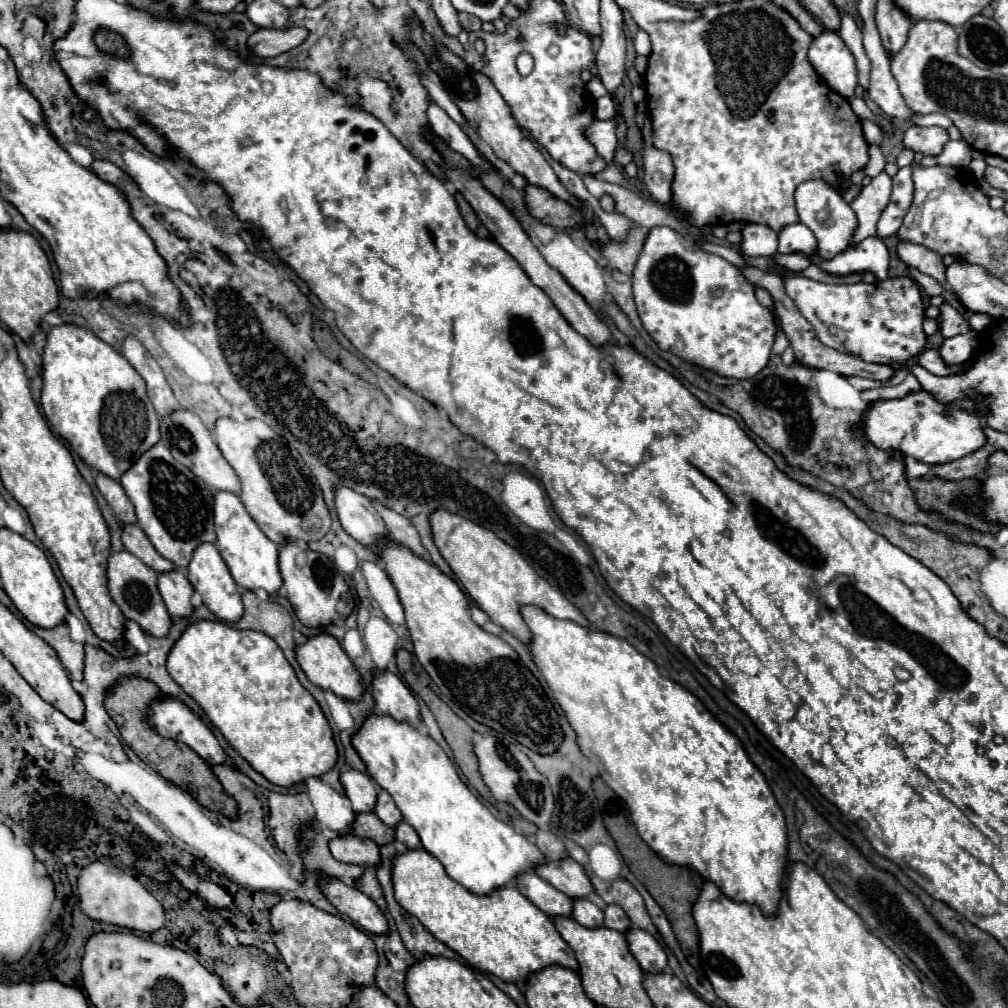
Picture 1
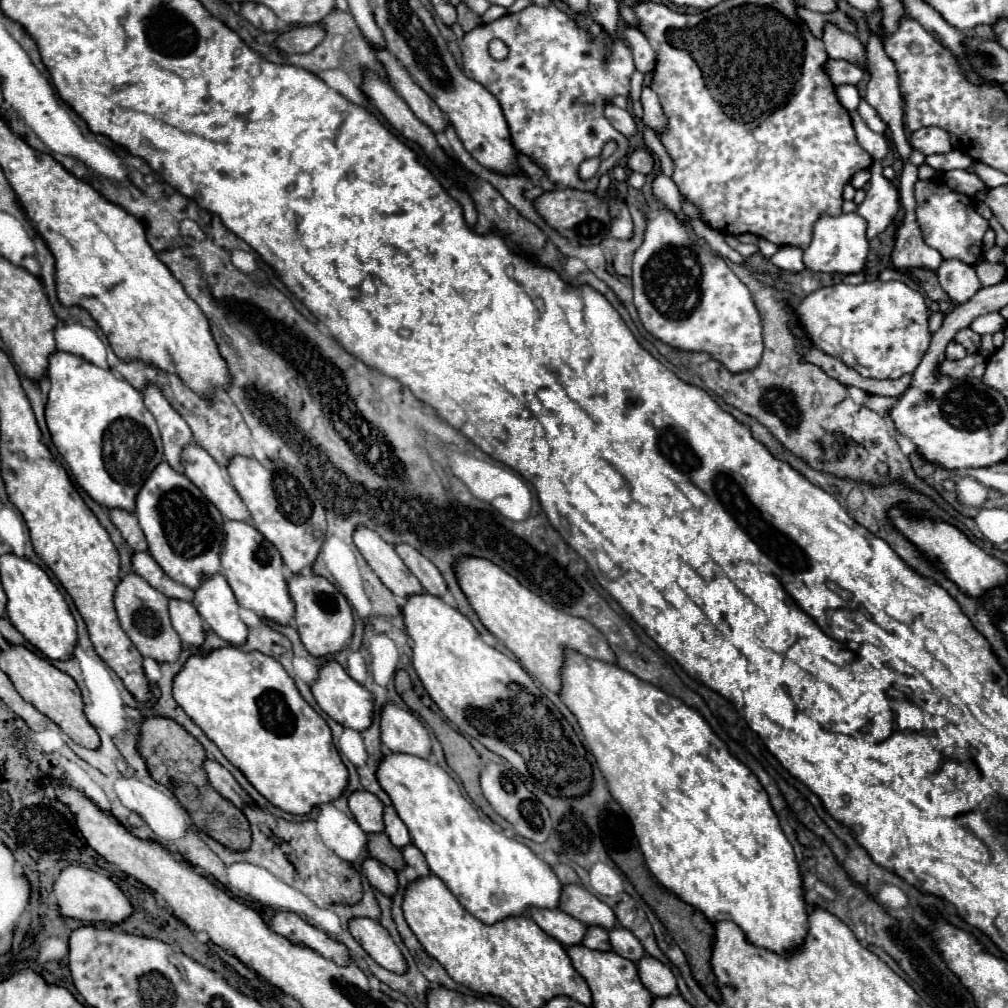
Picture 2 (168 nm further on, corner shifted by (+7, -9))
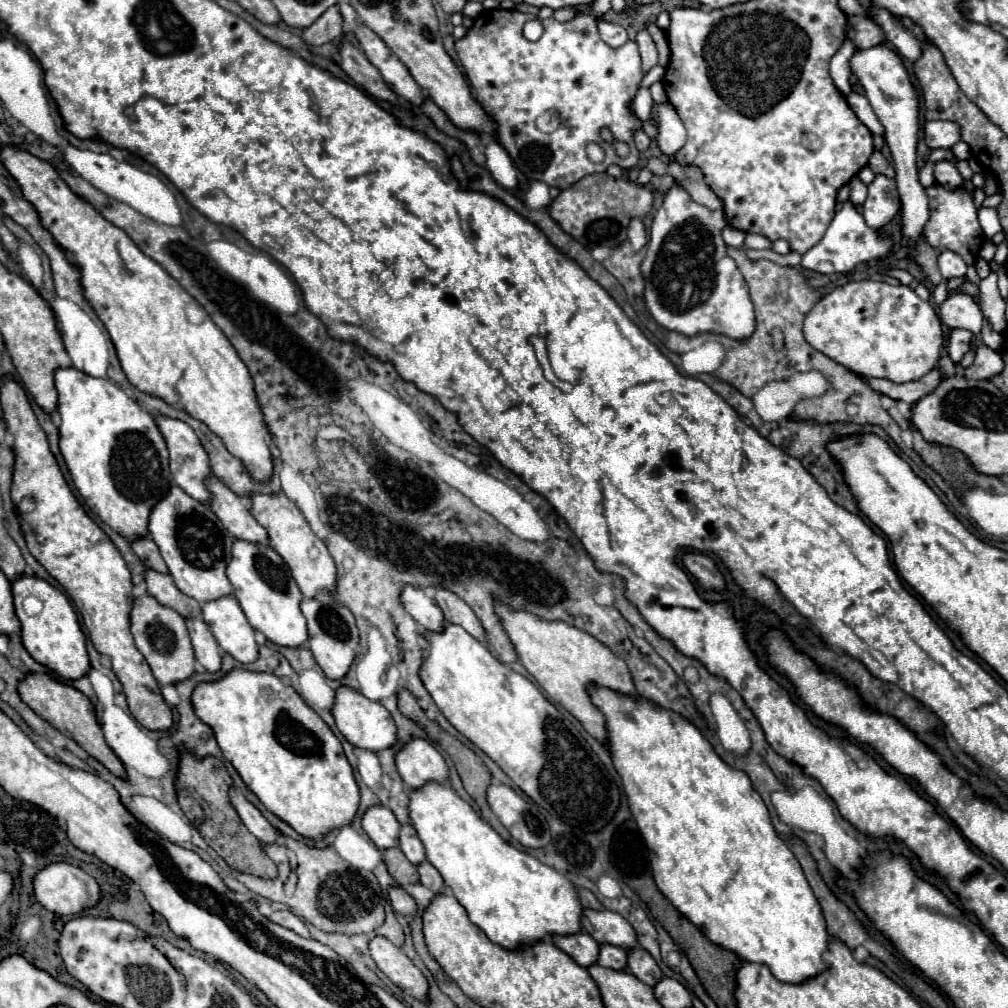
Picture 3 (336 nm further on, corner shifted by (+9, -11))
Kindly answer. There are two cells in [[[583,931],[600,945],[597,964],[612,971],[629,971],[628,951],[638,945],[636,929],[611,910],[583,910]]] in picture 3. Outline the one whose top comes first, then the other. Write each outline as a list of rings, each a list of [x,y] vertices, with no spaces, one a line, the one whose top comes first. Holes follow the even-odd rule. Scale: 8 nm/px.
[[[586,908],[581,921],[583,931],[592,936],[598,945],[610,944],[625,951],[633,951],[639,945],[636,929],[617,912]]]
[[[610,944],[600,945],[597,964],[604,966],[604,968],[610,968],[612,971],[629,971],[628,951],[612,947]]]

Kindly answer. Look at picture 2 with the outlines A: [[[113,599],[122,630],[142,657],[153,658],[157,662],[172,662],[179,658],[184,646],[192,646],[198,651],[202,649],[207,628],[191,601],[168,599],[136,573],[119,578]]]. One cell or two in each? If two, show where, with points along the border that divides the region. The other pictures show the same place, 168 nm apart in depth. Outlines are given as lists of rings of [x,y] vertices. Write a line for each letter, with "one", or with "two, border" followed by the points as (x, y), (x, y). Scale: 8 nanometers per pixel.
A: two, border (169, 599), (166, 603), (166, 612), (171, 627), (184, 645)

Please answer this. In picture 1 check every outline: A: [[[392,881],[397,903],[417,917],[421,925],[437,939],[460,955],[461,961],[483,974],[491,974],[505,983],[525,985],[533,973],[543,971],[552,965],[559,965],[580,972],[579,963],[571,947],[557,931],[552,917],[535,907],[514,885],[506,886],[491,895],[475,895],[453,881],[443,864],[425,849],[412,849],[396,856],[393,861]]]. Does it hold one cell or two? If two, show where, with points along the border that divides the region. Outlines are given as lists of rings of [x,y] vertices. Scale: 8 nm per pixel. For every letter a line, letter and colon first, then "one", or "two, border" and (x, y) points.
A: one

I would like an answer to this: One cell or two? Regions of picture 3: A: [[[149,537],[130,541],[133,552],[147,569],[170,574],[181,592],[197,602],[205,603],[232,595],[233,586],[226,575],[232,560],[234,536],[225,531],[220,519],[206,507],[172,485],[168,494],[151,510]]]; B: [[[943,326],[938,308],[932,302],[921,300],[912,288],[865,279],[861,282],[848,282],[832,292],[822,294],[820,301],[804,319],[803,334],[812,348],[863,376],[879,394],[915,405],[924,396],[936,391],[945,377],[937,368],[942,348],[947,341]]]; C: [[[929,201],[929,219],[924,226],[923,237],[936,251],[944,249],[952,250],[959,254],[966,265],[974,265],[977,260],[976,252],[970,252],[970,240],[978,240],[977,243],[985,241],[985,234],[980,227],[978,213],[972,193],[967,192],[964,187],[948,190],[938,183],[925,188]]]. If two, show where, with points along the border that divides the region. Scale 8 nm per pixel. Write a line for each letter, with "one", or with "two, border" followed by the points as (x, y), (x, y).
A: two, border (149, 536), (157, 545), (161, 558), (169, 572)
B: two, border (936, 367), (918, 379), (910, 381), (897, 382), (875, 377), (867, 379)
C: one

